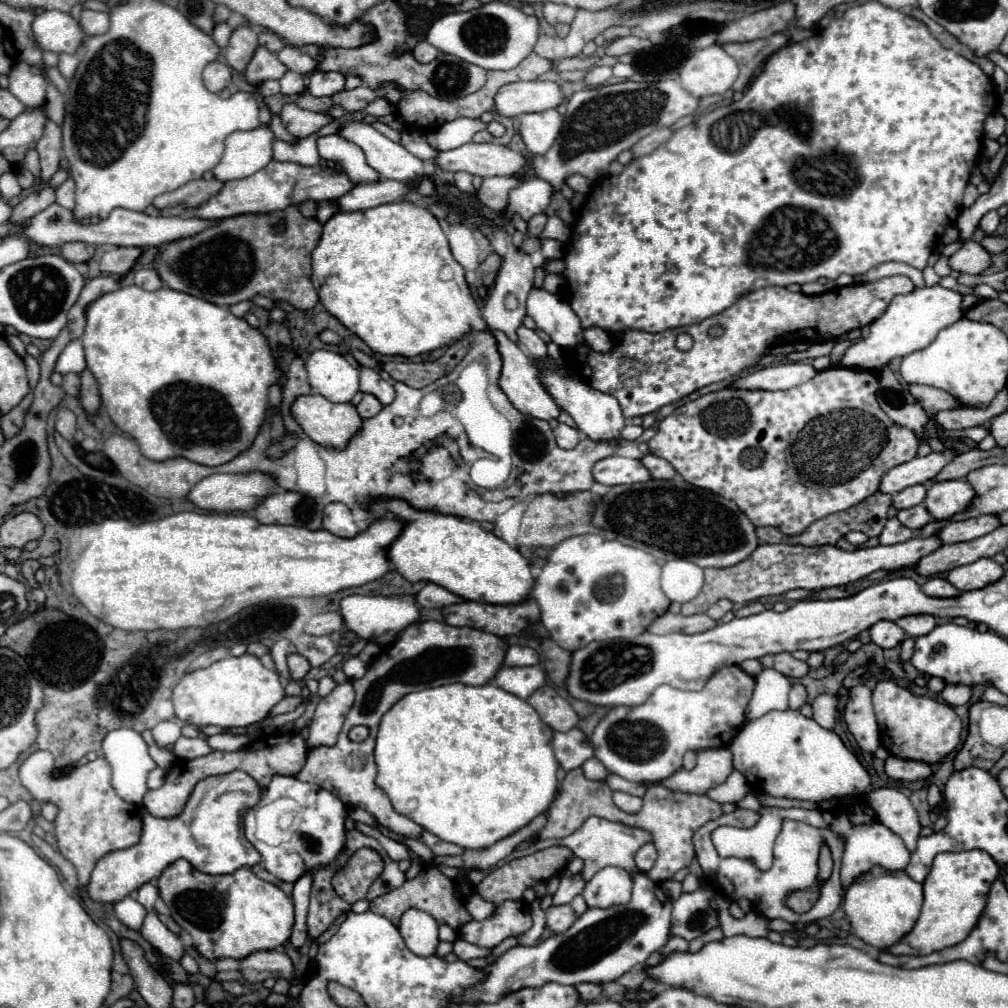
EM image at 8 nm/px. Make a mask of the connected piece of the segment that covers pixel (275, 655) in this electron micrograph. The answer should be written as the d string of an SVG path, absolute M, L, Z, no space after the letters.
M280 639L280 641L276 641L276 643L272 645L270 655L272 655L272 659L274 659L274 665L276 665L276 671L280 673L280 677L290 679L290 673L288 673L288 667L286 667L286 655L288 655L286 649L288 649L288 647L286 647L286 641Z

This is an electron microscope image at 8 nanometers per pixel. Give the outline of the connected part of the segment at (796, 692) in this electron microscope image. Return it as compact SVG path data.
M794 685L790 691L790 709L800 709L806 703L806 689L802 685Z

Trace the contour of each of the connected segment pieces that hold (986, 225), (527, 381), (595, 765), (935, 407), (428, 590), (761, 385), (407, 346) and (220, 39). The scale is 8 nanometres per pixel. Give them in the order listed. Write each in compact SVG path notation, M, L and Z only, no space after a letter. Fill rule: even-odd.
M988 211L988 213L982 217L980 227L982 227L986 233L994 233L994 231L996 231L996 227L998 227L998 223L1000 223L998 213L996 213L996 211Z
M496 331L494 333L498 339L498 349L502 355L502 377L500 377L500 387L502 391L508 395L508 399L512 401L512 405L524 413L524 415L532 415L536 419L558 419L560 415L560 407L556 405L556 401L552 399L552 395L548 393L548 389L544 387L544 383L540 381L540 369L536 365L532 365L532 361L528 361L528 357L522 353L522 349L512 343L504 333Z
M594 757L588 759L582 765L582 773L584 773L586 779L592 779L592 781L604 781L604 777L608 775L608 771L604 769L604 765L600 765L600 761L596 761Z
M908 385L910 395L922 405L922 409L926 411L926 415L934 415L942 409L956 409L958 403L944 391L936 389L936 387L926 387L926 385Z
M426 583L426 587L416 595L416 601L420 607L448 607L448 605L454 605L454 603L462 603L464 599L454 595L452 591L436 585L436 583Z
M778 363L766 369L754 371L746 377L738 377L732 387L744 391L778 391L802 385L812 379L818 371L810 363Z
M408 201L386 203L366 211L340 211L330 217L324 223L318 247L312 251L312 283L326 311L380 355L414 357L444 347L470 329L486 329L464 279L464 269L452 257L436 217Z
M216 23L214 29L212 29L212 37L214 37L214 41L216 41L220 47L226 47L232 31L234 31L234 29L232 29L228 23Z

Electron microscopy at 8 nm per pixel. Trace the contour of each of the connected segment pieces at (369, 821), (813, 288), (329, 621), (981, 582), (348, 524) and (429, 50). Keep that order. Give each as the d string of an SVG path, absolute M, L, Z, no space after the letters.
M350 809L350 813L348 813L354 821L358 821L358 823L366 823L366 825L370 825L370 827L376 827L376 819L368 813L368 811L364 811L364 809Z
M818 281L807 283L801 286L802 291L807 295L819 295L836 287L834 283L821 284Z
M330 611L330 613L318 613L318 615L314 615L308 621L306 631L310 635L330 635L334 631L340 631L342 623L344 623L344 619L342 619L340 613L334 613L334 611Z
M978 559L970 565L954 567L948 573L948 581L958 591L974 591L996 583L1004 575L1004 569L994 559Z
M328 503L324 507L324 529L344 539L358 535L358 527L352 519L352 513L344 503Z
M418 41L418 45L412 49L412 53L420 63L430 63L440 55L440 51L434 45L430 45L428 41Z

